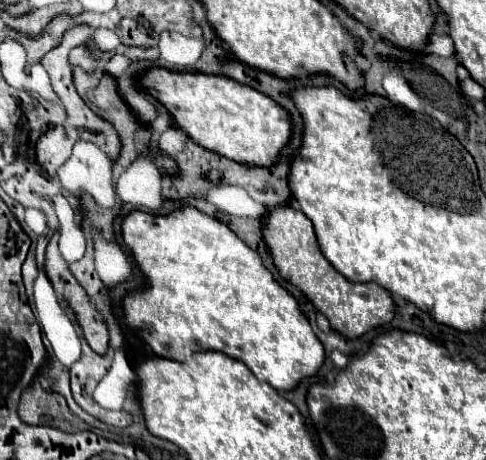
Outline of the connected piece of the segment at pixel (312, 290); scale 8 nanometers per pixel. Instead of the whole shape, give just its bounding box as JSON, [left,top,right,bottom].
[264,204,396,338]

